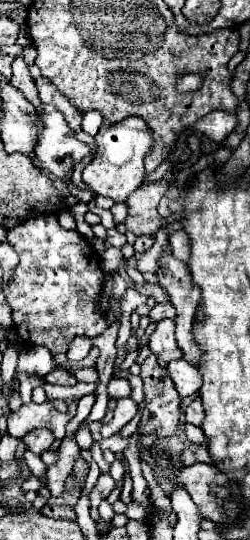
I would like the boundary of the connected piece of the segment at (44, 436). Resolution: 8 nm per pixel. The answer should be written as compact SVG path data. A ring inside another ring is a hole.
M34 429L28 435L24 435L22 441L26 445L26 451L32 451L36 455L42 455L54 443L54 435L48 429Z

